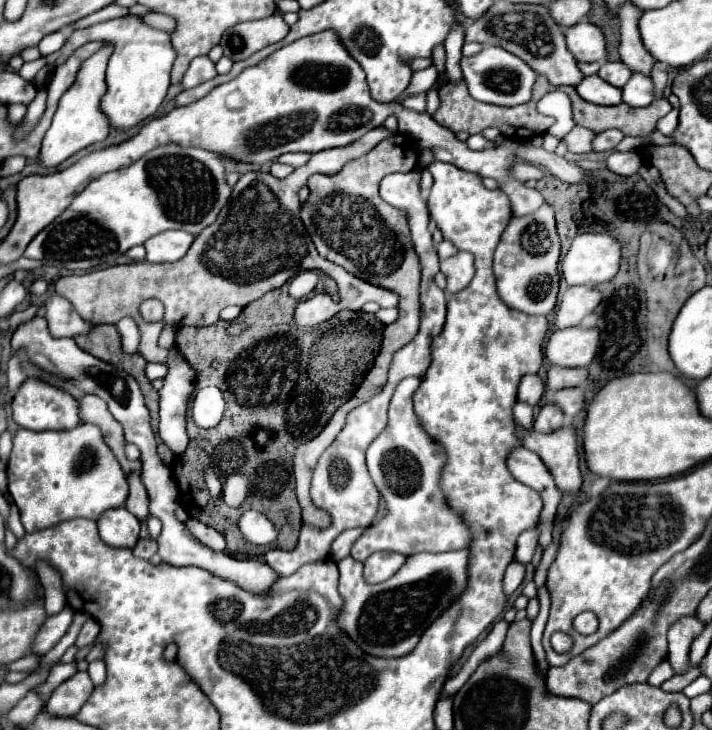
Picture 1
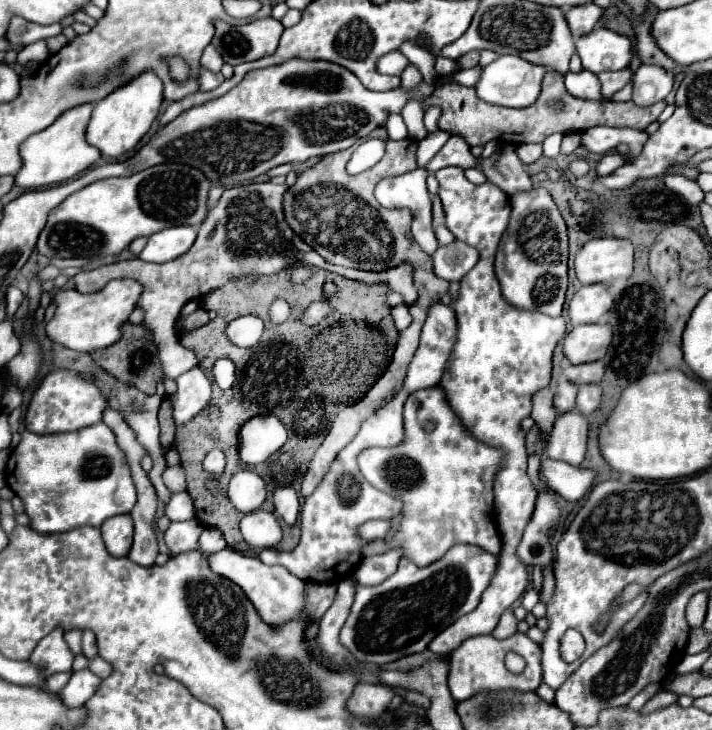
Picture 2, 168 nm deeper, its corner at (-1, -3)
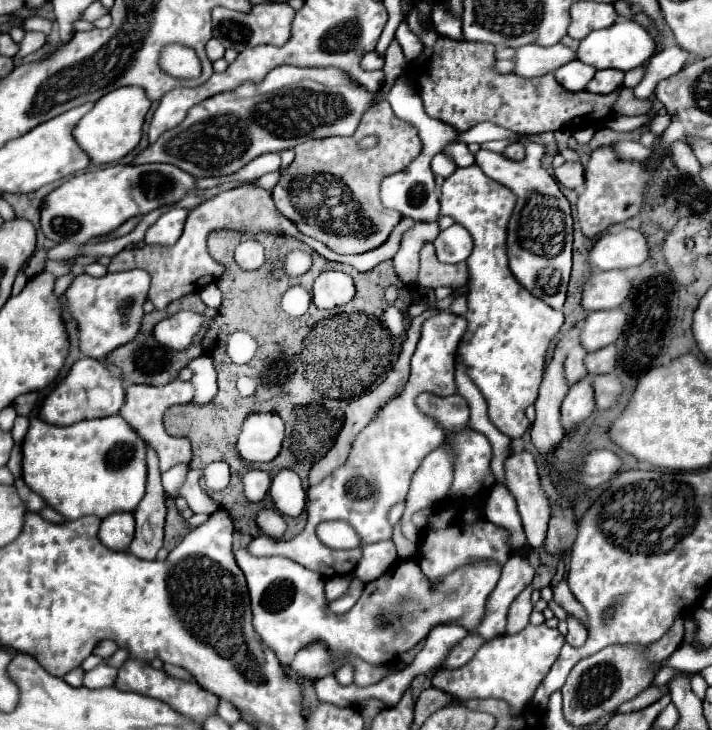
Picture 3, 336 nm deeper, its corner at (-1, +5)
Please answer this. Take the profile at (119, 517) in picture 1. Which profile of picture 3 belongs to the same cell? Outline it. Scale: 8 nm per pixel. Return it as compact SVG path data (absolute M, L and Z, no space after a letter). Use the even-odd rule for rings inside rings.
M115 512L101 520L99 540L111 550L127 550L135 534L135 520L131 512Z

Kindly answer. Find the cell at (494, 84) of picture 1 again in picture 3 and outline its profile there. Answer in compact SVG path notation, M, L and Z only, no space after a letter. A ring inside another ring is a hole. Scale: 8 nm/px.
M527 44L517 48L515 58L513 58L513 74L519 78L535 78L543 76L547 72L555 72L559 66L567 64L569 60L577 58L575 50L555 44L549 48L537 46L537 44Z

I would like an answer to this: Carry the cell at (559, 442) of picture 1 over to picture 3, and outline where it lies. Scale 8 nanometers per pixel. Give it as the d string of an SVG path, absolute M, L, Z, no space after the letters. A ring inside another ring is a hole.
M585 378L583 382L577 382L575 386L569 388L563 406L561 406L561 424L565 434L573 434L581 422L585 422L591 412L595 410L595 400L593 400L593 388L589 380Z

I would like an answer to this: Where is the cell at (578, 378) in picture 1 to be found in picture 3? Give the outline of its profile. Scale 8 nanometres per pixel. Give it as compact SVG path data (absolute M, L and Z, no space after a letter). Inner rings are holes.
M605 346L603 350L591 352L591 354L587 354L587 358L585 358L587 372L589 372L589 374L607 374L607 372L613 372L615 358L617 358L615 346Z

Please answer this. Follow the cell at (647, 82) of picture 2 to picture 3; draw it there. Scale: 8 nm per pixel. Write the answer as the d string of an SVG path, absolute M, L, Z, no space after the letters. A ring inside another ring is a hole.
M671 46L671 48L665 48L661 52L653 54L649 58L649 62L645 64L643 80L639 82L639 86L633 88L635 96L637 98L651 98L655 86L661 80L677 74L687 64L687 60L689 60L689 54L685 50L681 50L679 46Z

